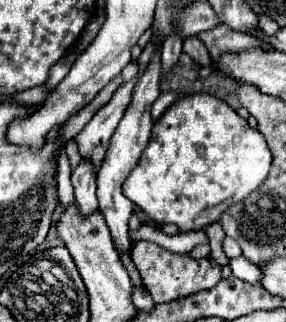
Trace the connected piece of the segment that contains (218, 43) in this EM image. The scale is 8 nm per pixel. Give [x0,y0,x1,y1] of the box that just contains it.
[197,24,269,60]

